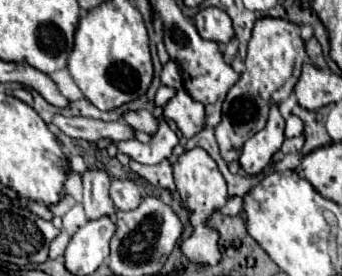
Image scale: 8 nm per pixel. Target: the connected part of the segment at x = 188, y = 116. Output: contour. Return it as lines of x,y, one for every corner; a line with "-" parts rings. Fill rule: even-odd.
179,89
175,97
169,99
169,103
163,107
163,117
171,119
187,139
199,133
205,125
203,105
197,105
197,101
193,101
185,89

